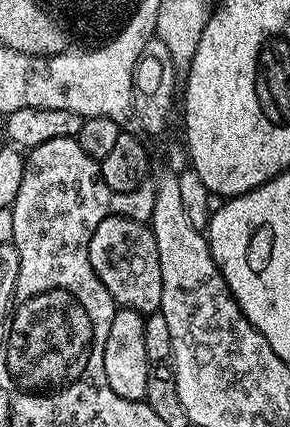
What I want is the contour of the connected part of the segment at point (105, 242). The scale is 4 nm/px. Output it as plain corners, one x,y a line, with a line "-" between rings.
113,215
102,219
98,227
94,227
88,239
88,258
90,267
94,267
96,280
110,291
112,300
122,309
133,309
145,315
160,312
162,303
162,274
158,263
158,243
154,239
151,228
145,222
133,221
130,217

